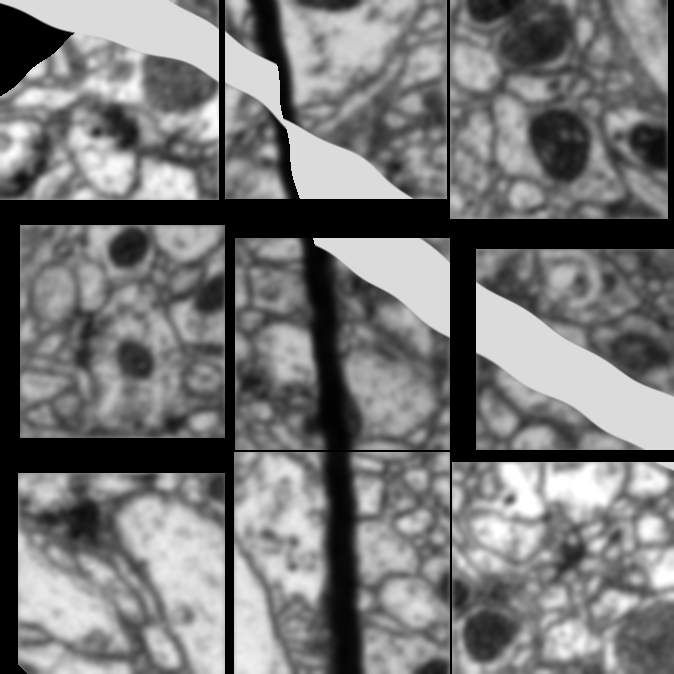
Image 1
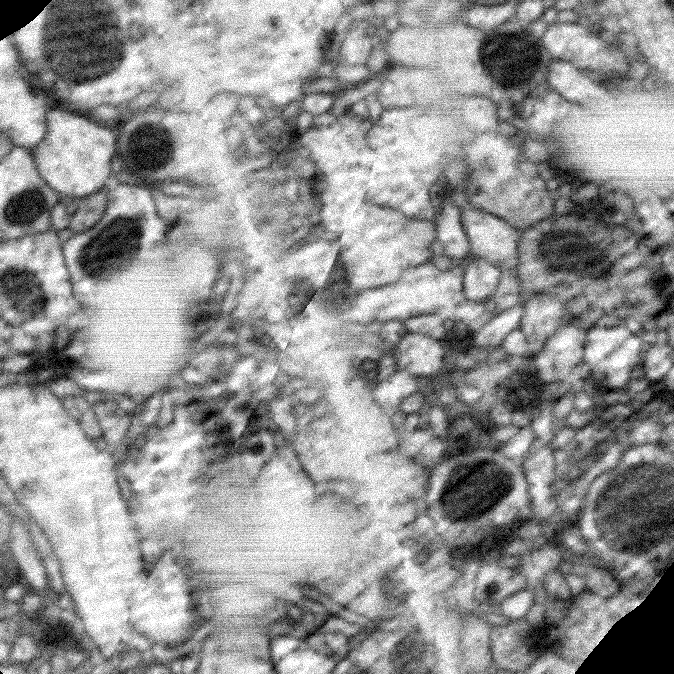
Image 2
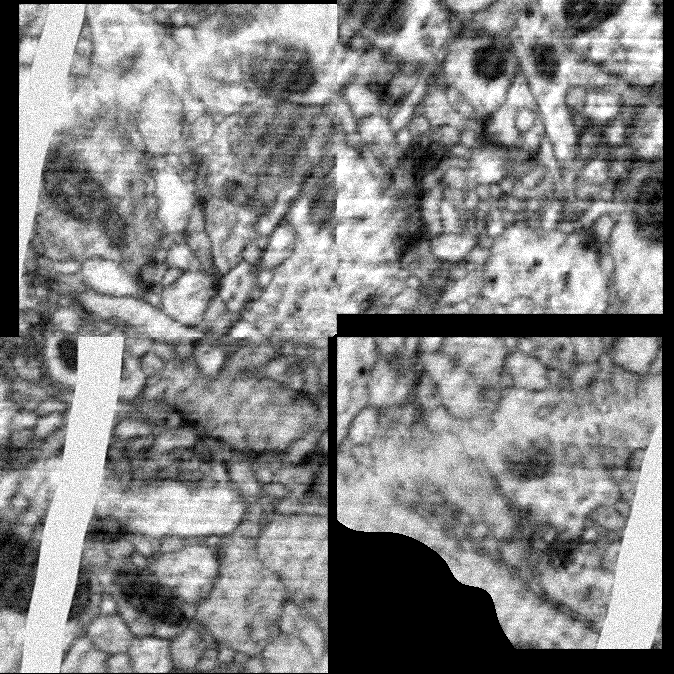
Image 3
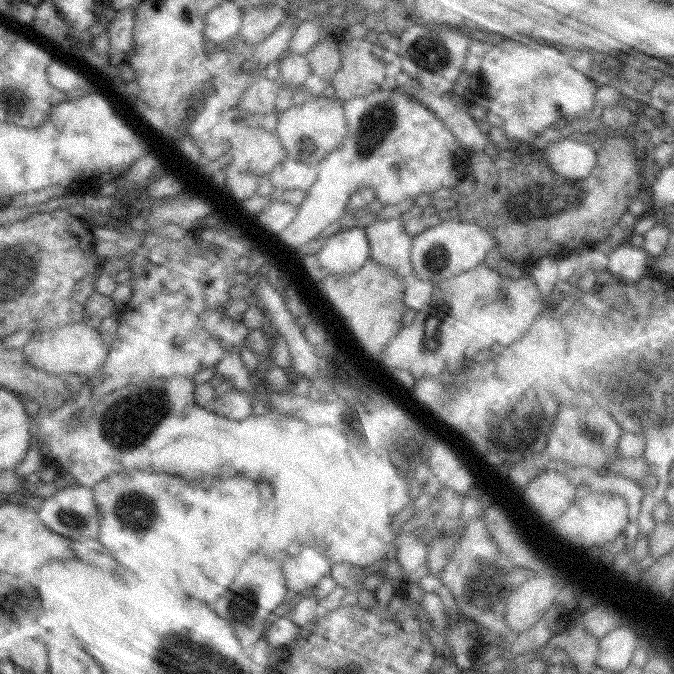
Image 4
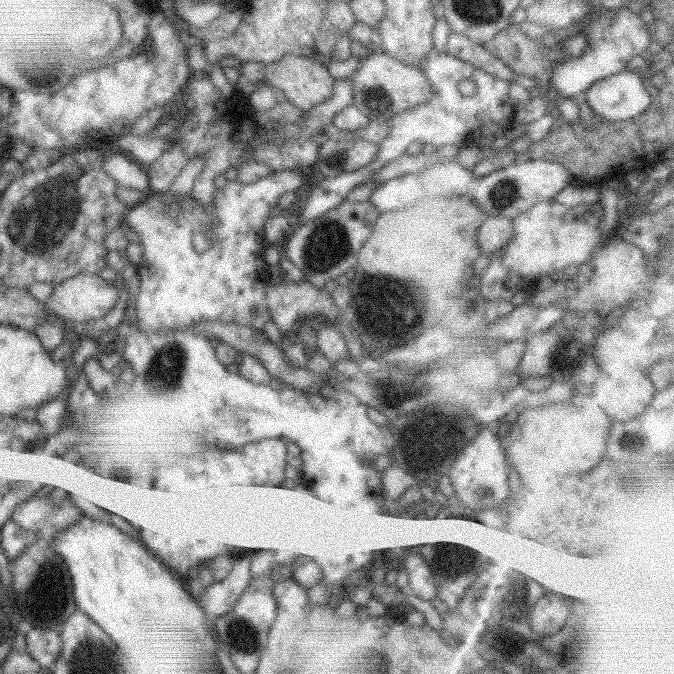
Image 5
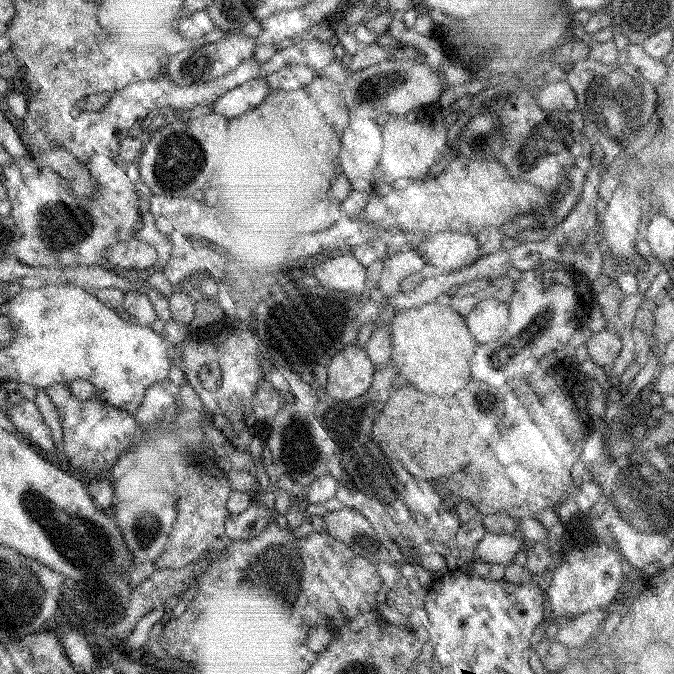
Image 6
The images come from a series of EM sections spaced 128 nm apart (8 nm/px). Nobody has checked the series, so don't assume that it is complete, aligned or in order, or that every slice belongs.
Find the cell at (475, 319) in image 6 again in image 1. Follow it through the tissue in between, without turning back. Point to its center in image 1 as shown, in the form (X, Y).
(411, 600)

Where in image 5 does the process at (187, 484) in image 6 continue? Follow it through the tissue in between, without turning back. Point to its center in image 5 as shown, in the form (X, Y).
(292, 626)

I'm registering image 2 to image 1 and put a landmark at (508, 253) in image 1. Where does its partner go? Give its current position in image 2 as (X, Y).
(432, 142)

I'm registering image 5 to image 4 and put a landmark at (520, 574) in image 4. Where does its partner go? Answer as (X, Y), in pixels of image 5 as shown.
(535, 587)

